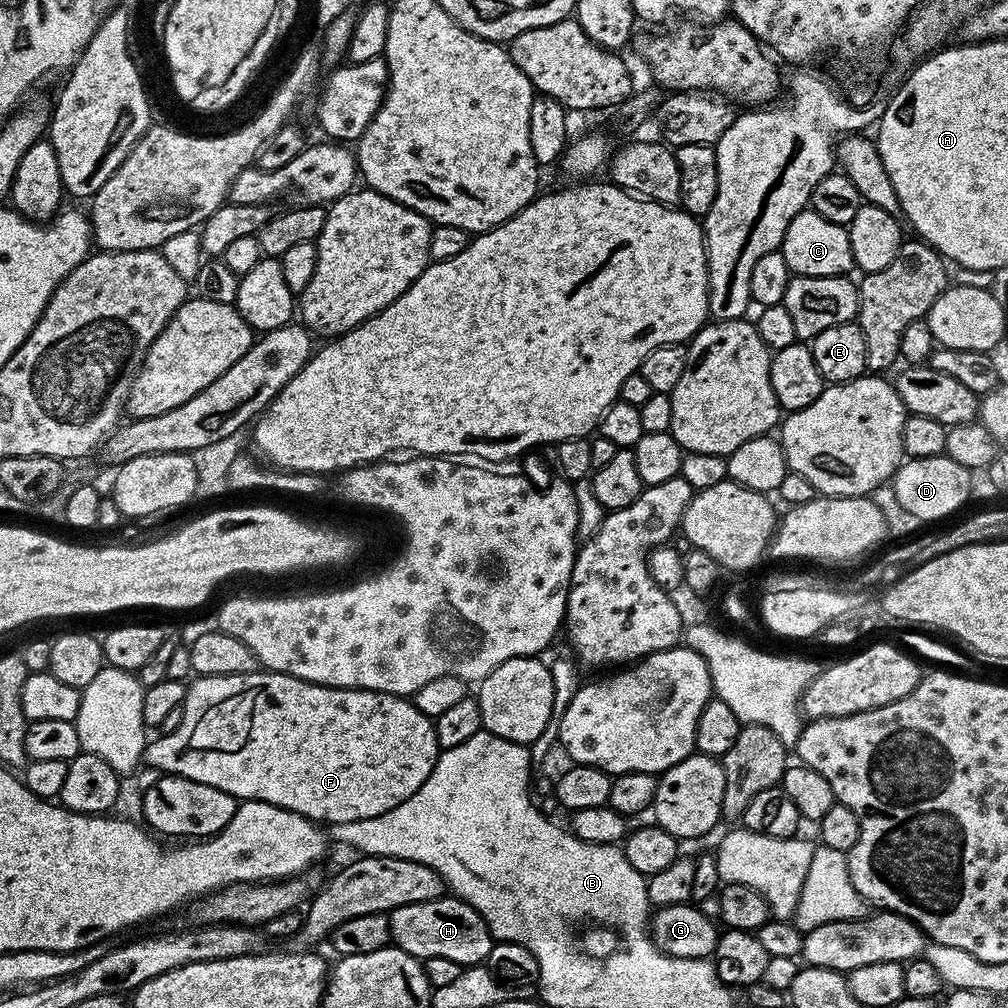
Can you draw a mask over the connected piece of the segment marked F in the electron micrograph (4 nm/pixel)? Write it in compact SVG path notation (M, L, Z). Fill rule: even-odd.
M257 670L233 676L201 676L187 685L182 707L189 721L193 720L200 728L216 728L216 732L196 732L193 736L187 736L184 730L173 733L170 736L173 744L172 753L168 756L167 771L169 773L185 776L187 780L202 782L206 786L214 786L226 794L235 796L240 802L261 800L267 804L297 812L298 815L305 816L307 820L325 824L324 826L358 822L394 810L394 806L406 802L406 798L414 795L422 786L422 782L430 778L432 767L436 765L436 758L442 751L440 743L436 741L435 723L418 711L411 699L361 688L328 688L325 684L311 684L308 680L300 680L297 676L291 676L285 672Z

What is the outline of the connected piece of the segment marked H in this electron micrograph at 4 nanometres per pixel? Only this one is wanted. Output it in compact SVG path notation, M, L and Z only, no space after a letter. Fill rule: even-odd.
M445 894L440 899L430 902L398 906L387 919L392 931L391 943L406 954L415 956L421 962L430 958L450 958L450 962L458 962L462 966L480 966L487 961L494 943L494 937L488 928L488 923L466 901L457 900L451 894Z

